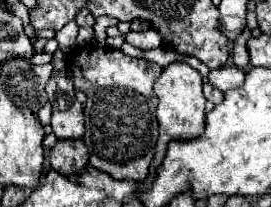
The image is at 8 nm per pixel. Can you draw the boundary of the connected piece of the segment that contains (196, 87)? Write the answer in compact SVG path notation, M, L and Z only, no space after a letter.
M182 60L172 62L164 68L160 78L154 84L154 94L158 96L156 118L160 124L160 146L166 148L172 140L194 140L204 134L204 104L206 98L202 94L202 76L198 70L188 66Z

